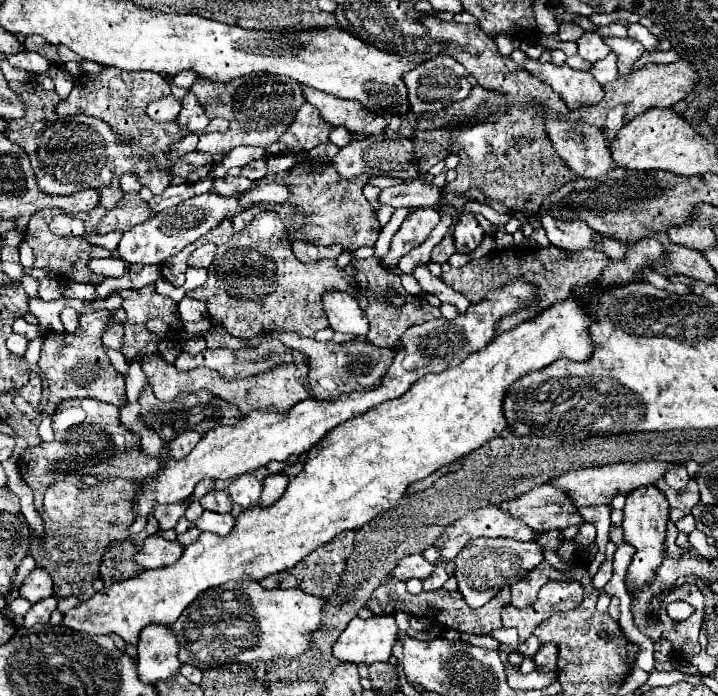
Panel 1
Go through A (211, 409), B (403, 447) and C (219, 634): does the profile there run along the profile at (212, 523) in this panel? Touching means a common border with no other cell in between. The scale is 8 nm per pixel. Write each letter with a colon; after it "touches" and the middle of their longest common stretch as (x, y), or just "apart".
A: apart
B: touches (221, 534)
C: apart

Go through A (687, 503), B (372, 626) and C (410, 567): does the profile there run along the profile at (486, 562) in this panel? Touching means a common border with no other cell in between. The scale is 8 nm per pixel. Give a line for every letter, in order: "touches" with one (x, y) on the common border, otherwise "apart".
A: apart
B: apart
C: apart

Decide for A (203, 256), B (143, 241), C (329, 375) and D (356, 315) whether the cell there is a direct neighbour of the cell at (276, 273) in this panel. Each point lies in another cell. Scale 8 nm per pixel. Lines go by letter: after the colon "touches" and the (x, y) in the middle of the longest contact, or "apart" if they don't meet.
A: touches (214, 251)
B: touches (212, 229)
C: touches (292, 332)
D: touches (329, 292)

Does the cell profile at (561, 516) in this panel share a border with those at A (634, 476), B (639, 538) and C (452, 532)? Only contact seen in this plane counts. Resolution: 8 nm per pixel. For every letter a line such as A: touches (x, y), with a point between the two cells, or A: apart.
A: touches (565, 493)
B: apart
C: touches (519, 519)

